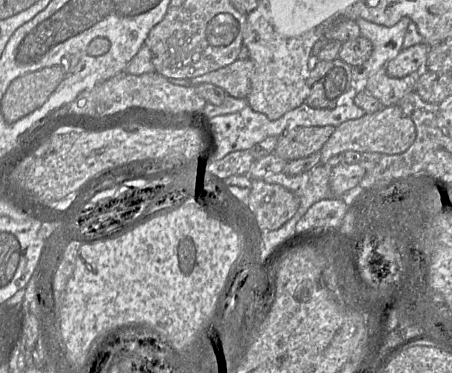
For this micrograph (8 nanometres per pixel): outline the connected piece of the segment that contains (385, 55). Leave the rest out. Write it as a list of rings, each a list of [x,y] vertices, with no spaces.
[[[403,17],[394,26],[378,25],[362,18],[355,21],[360,28],[361,36],[367,38],[373,46],[370,57],[361,65],[352,66],[352,78],[355,81],[368,79],[403,49],[402,44],[406,29],[411,22]]]

